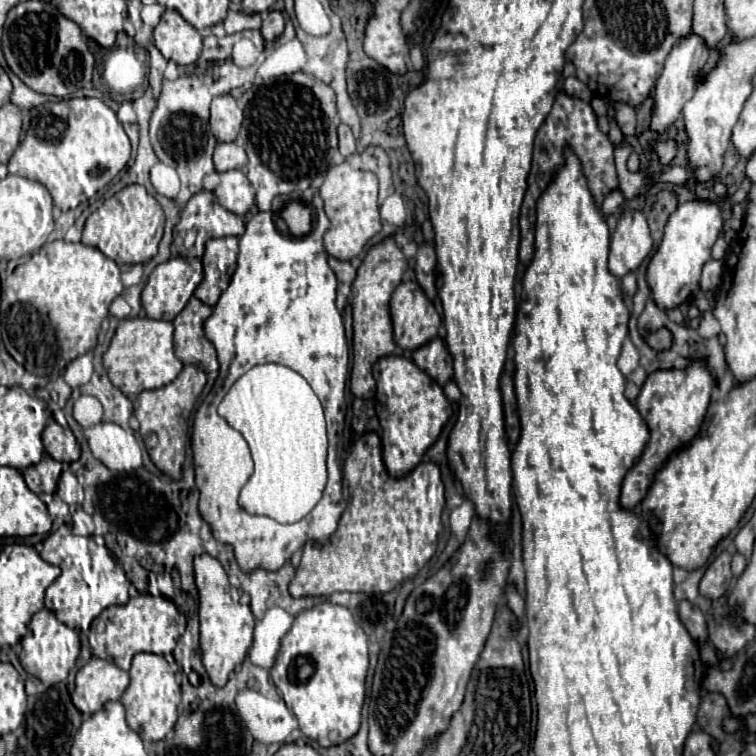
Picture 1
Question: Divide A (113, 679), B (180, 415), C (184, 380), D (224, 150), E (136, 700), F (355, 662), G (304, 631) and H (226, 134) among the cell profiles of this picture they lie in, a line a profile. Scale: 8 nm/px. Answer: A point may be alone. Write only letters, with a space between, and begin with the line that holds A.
A
B C
D
E
F G
H

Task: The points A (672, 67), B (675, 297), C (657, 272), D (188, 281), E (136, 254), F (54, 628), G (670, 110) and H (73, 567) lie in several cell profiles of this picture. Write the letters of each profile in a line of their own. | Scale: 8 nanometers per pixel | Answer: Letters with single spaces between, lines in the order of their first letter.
A G
B C
D
E
F
H

